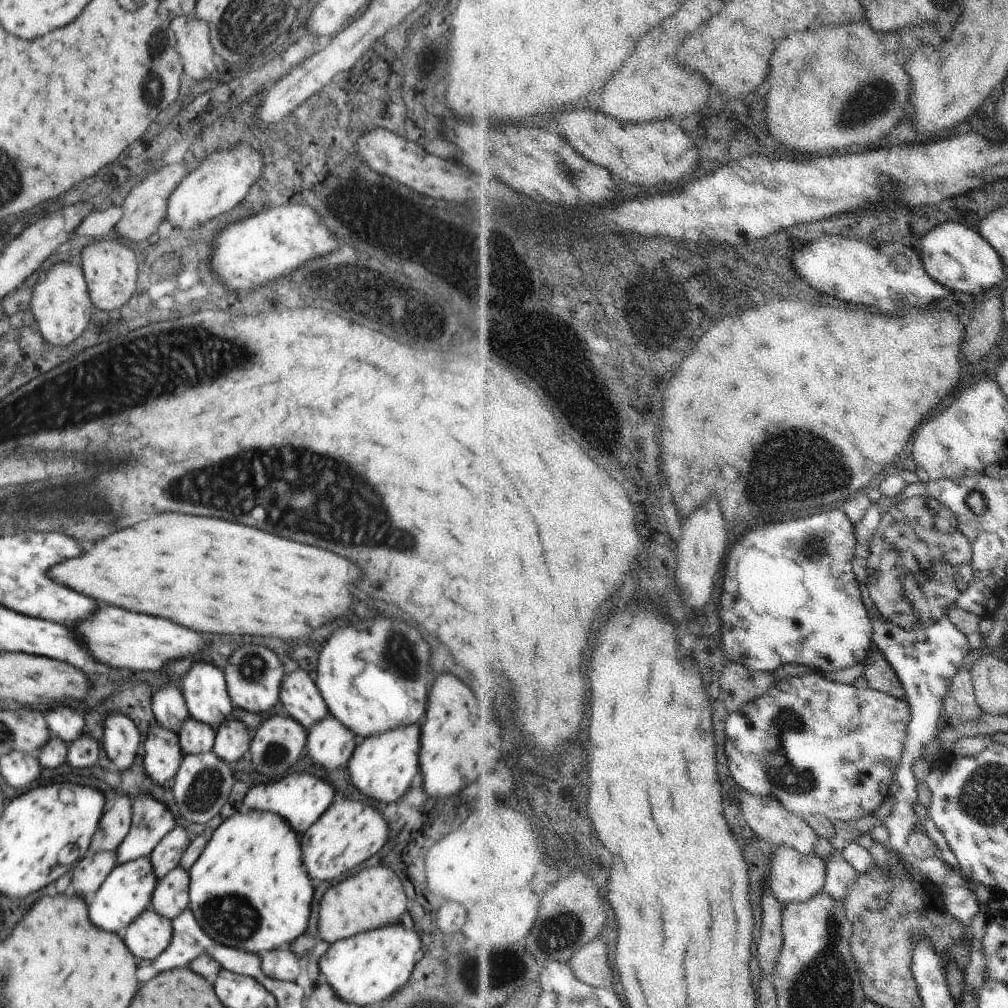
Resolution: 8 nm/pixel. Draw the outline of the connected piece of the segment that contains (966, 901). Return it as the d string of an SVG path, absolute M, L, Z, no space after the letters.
M943 886L940 889L939 897L942 899L942 904L945 910L949 912L953 918L956 918L962 926L970 929L970 924L974 915L982 909L976 894L966 886L950 888Z

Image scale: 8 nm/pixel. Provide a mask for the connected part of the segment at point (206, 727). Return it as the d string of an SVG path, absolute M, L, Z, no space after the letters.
M188 717L179 732L180 746L184 754L200 754L213 750L217 731L208 723Z

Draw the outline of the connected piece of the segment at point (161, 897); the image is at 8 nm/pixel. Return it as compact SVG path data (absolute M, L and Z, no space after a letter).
M180 866L174 868L158 880L150 908L168 920L174 920L190 905L189 885L189 872Z

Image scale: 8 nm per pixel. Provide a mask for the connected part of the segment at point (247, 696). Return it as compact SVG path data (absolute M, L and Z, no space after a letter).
M260 644L242 646L240 650L236 650L230 656L228 665L223 671L225 672L227 689L234 706L266 714L279 701L284 669L280 664L280 660L278 660L278 656L270 648L264 648Z

